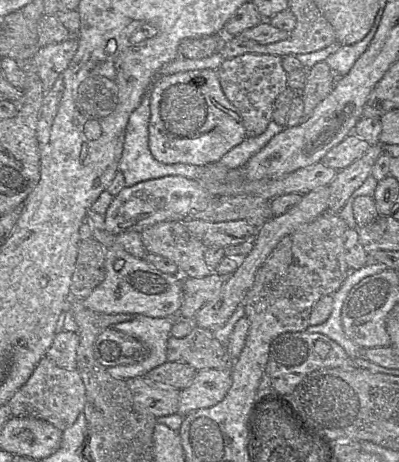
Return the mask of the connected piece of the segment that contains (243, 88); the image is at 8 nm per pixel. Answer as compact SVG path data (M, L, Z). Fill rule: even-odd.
M245 53L225 59L216 69L224 95L241 115L246 137L265 132L272 121L276 98L288 87L288 73L282 66L282 58L272 54Z

